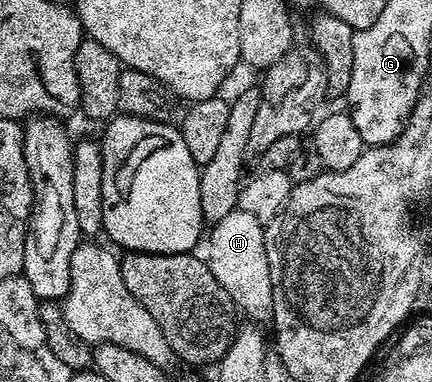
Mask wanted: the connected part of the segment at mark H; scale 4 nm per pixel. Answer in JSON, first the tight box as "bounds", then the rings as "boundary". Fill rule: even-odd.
{"bounds":[207,209,273,323],"boundary":[[[242,209],[221,219],[212,226],[209,239],[207,260],[209,269],[220,285],[232,299],[234,306],[257,323],[270,322],[273,317],[273,284],[271,283],[270,264],[267,263],[264,224]]]}

